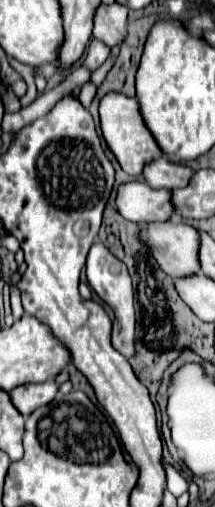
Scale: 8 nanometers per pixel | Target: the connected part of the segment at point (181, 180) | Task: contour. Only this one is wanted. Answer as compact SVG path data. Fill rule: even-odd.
M158 158L144 168L144 178L146 178L148 186L168 188L168 190L188 186L188 182L192 180L192 174L194 174L194 170L190 166L172 162L168 158Z

